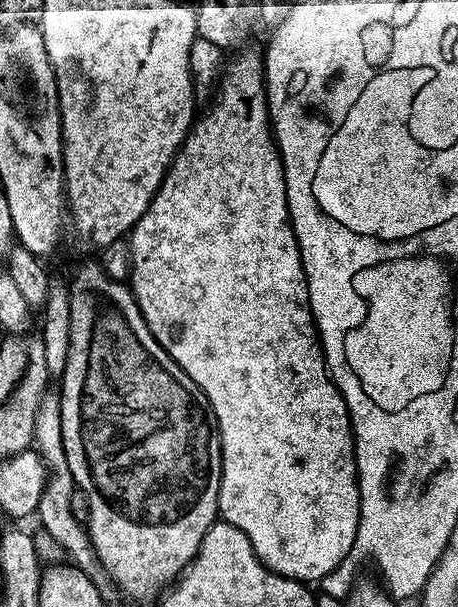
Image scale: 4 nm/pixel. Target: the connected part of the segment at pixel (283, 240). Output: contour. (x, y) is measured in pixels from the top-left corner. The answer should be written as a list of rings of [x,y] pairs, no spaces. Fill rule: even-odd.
[[[243,47],[234,54],[235,57],[226,62],[225,72],[220,76],[217,82],[217,88],[214,90],[215,106],[207,114],[200,116],[192,124],[191,131],[183,140],[183,146],[179,148],[179,154],[171,160],[169,171],[161,183],[161,187],[155,193],[155,198],[149,203],[145,215],[134,225],[129,234],[129,244],[131,246],[131,275],[129,278],[129,288],[131,294],[135,296],[135,302],[139,304],[141,315],[149,327],[149,331],[161,343],[161,347],[170,357],[183,368],[185,375],[197,383],[197,387],[207,396],[207,402],[211,404],[211,411],[215,414],[215,424],[219,427],[219,442],[221,443],[221,487],[219,488],[219,517],[222,520],[233,523],[237,531],[245,531],[249,543],[253,547],[256,557],[264,567],[270,569],[272,573],[282,577],[292,577],[294,581],[304,583],[322,582],[325,575],[333,572],[346,557],[351,555],[351,548],[357,535],[359,526],[359,476],[355,466],[355,434],[351,431],[351,416],[347,410],[347,404],[335,382],[331,379],[331,374],[327,371],[327,360],[323,358],[323,346],[319,344],[319,338],[315,331],[315,321],[311,318],[311,304],[309,304],[309,291],[307,290],[307,276],[303,270],[303,260],[299,254],[299,244],[295,238],[295,228],[291,226],[291,216],[287,210],[287,188],[285,187],[285,175],[283,174],[283,161],[279,158],[279,150],[275,147],[275,135],[271,131],[271,116],[267,106],[267,79],[265,76],[265,57],[262,52],[259,53],[252,47]]]

